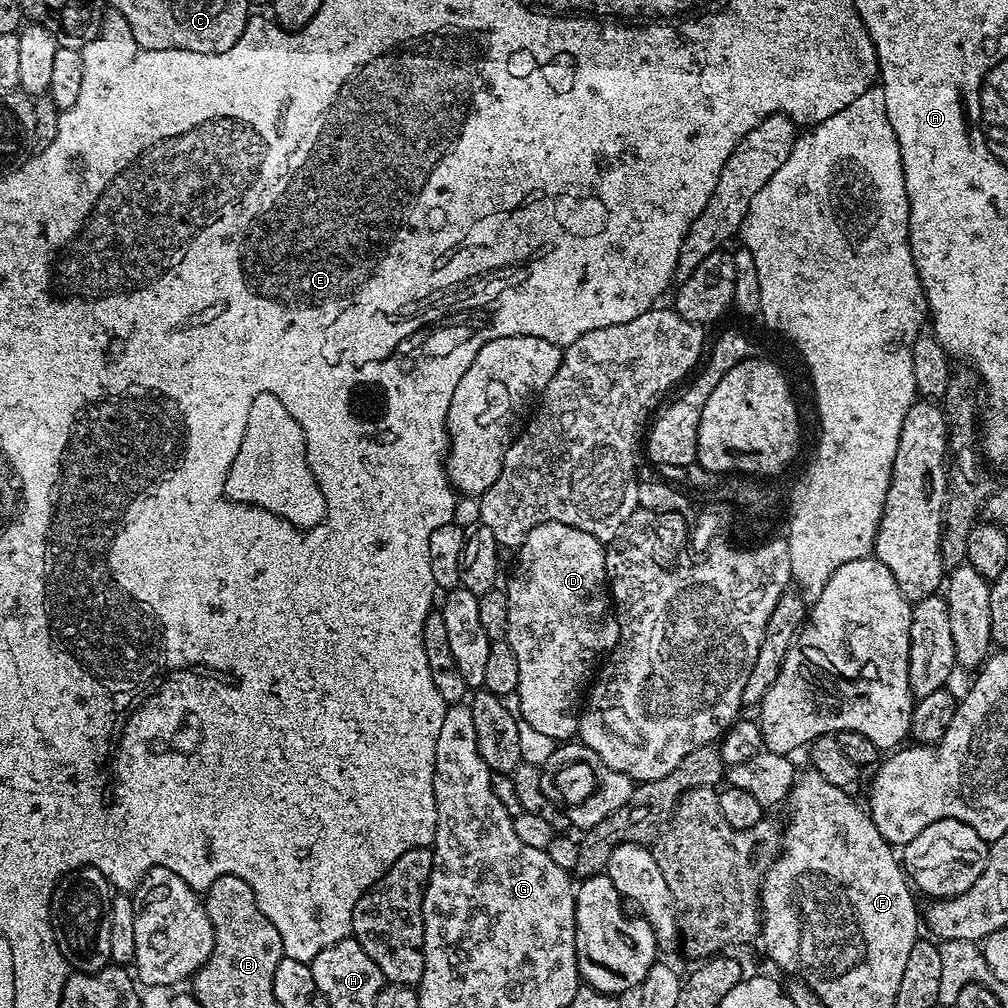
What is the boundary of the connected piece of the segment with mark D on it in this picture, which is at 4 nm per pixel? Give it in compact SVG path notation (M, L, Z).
M546 522L542 526L534 526L534 530L526 534L522 546L515 553L512 577L506 583L510 602L510 626L506 638L518 657L518 716L557 742L571 741L579 733L586 689L593 683L598 665L620 641L620 627L608 587L605 551L605 545L594 538L594 534L586 534L586 530L578 530L562 522Z

